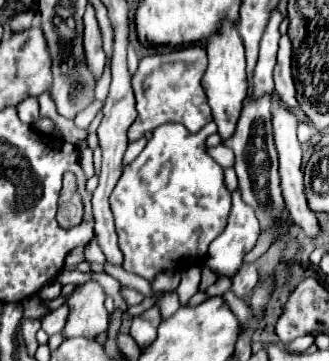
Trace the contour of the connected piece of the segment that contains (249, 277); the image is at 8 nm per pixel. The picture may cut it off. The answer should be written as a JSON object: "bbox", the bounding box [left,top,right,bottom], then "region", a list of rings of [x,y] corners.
{"bbox":[231,263,257,299],"region":[[[253,263],[251,265],[243,265],[237,271],[237,275],[233,277],[233,281],[231,281],[231,291],[239,299],[243,299],[243,297],[247,297],[253,291],[255,283],[257,283],[257,267]]]}

